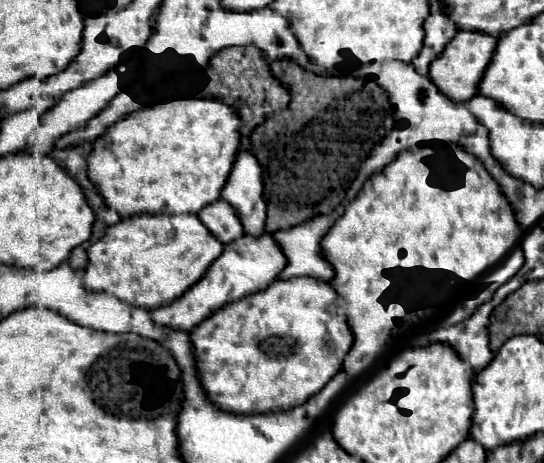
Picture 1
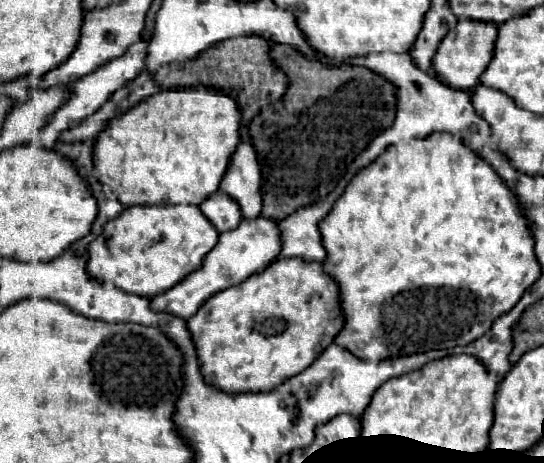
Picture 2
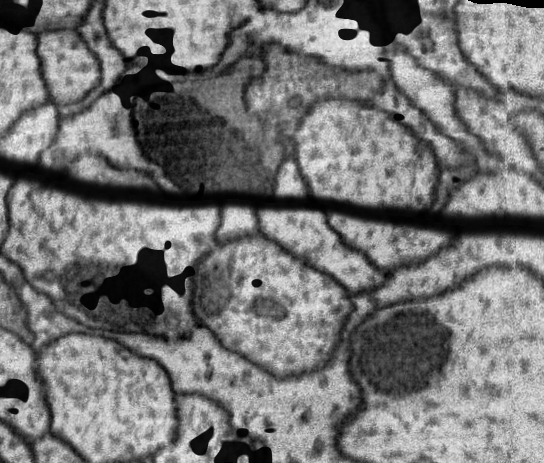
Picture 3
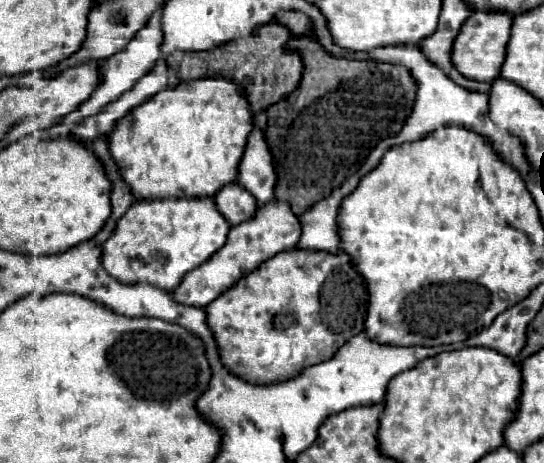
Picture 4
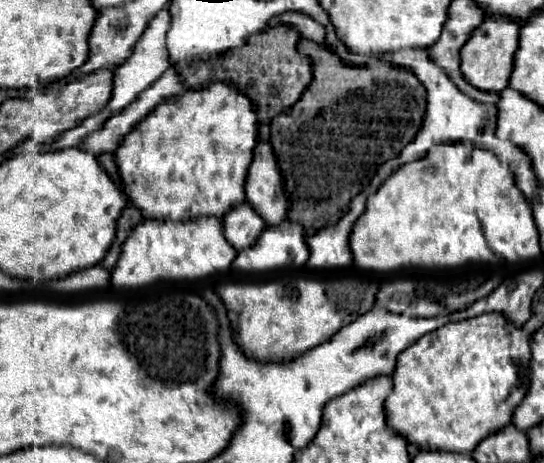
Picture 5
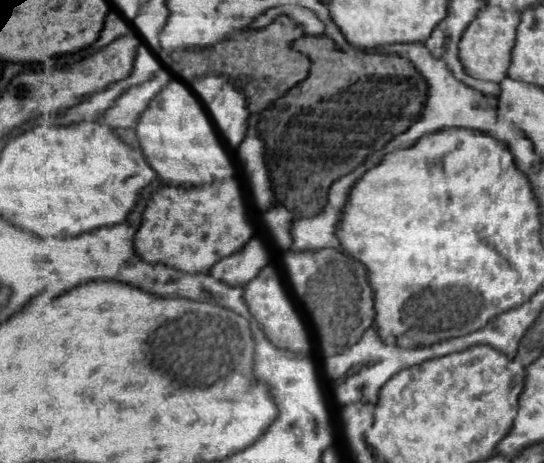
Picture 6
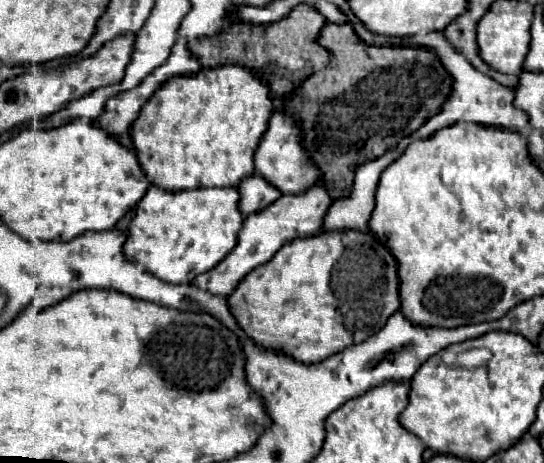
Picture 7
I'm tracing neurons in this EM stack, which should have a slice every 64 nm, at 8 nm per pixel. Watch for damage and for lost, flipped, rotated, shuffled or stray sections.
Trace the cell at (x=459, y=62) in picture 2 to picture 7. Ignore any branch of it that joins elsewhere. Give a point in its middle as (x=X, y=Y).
(x=503, y=37)

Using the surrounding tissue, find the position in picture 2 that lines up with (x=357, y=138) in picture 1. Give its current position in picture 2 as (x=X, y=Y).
(x=349, y=130)

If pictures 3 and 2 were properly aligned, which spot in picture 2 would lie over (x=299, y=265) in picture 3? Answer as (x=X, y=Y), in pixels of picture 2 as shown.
(x=247, y=282)

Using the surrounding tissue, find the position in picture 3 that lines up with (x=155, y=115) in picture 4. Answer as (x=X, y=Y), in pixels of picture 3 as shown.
(x=384, y=134)

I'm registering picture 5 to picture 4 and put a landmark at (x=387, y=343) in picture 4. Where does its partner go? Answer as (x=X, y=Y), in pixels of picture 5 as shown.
(x=387, y=321)

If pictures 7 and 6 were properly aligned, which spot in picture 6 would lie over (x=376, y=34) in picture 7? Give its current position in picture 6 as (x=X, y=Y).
(x=365, y=40)

